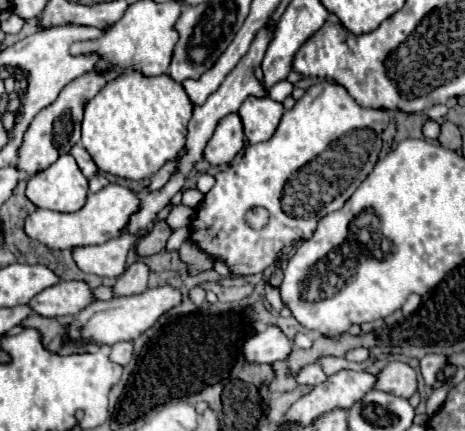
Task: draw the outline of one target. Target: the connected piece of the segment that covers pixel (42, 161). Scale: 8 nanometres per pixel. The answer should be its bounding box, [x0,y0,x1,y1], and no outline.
[16,70,120,176]

